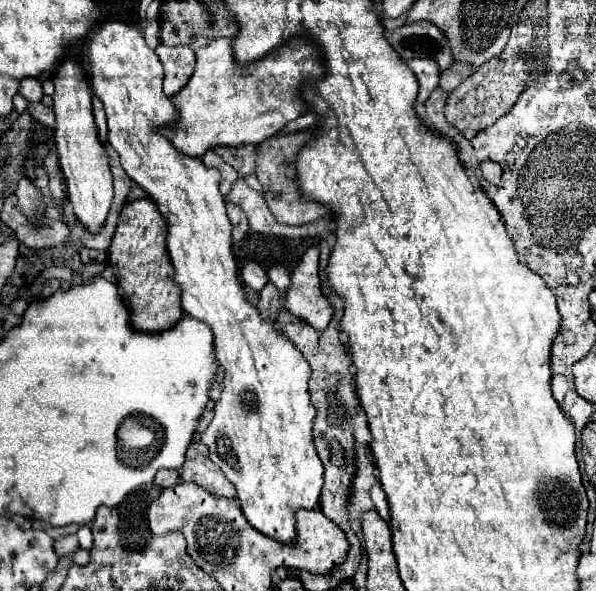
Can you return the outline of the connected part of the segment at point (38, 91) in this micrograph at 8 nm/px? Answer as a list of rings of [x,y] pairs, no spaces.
[[[23,79],[19,93],[21,93],[27,101],[31,101],[31,103],[33,103],[33,101],[41,101],[41,97],[43,97],[41,81],[39,81],[39,79]]]

